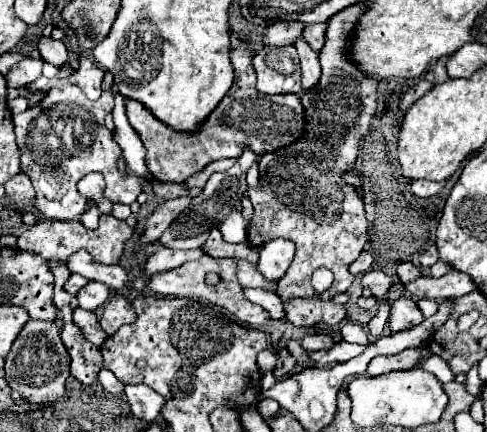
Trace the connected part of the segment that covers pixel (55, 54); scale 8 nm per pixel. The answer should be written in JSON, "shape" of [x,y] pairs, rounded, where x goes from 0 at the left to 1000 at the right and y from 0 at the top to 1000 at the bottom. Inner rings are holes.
{"shape":[[[88,83],[80,93],[80,120],[84,120],[84,130],[88,130],[92,144],[101,144],[101,148],[109,148],[117,157],[133,153],[138,139],[142,139],[142,120],[138,120],[133,102],[129,97],[117,97],[109,88],[92,88]]]}

